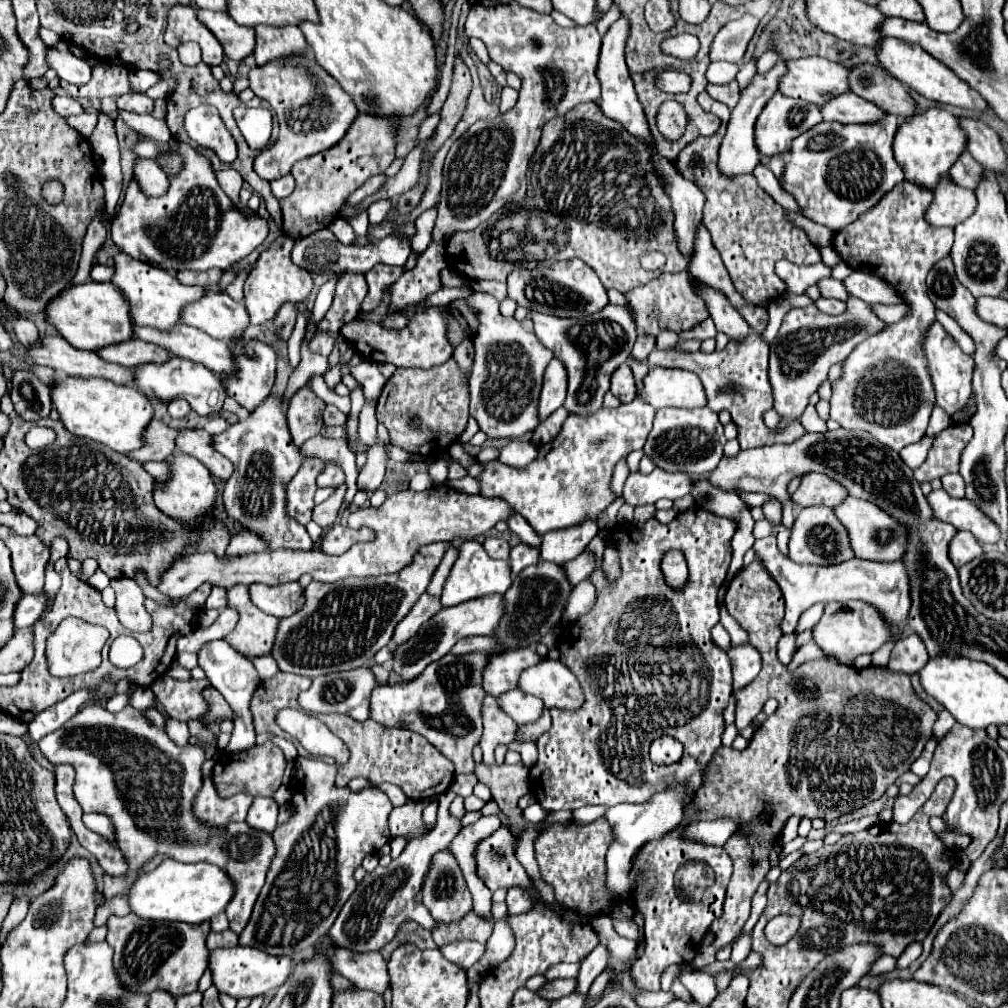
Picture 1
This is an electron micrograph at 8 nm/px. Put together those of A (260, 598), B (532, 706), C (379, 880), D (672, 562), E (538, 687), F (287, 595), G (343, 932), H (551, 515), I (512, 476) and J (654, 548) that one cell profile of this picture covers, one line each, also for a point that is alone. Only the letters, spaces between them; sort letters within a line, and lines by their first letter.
A F
B
C G
D
E
H I
J

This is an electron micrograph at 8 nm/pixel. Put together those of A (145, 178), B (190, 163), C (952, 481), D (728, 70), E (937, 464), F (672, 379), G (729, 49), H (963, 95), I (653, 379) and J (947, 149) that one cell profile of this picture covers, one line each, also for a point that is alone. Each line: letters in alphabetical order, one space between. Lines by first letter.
A
B
C
D
E
F I
G
H
J

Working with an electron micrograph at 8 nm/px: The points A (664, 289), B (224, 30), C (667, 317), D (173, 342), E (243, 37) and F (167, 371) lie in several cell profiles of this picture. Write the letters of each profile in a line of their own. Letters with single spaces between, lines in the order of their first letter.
A C
B E
D
F

